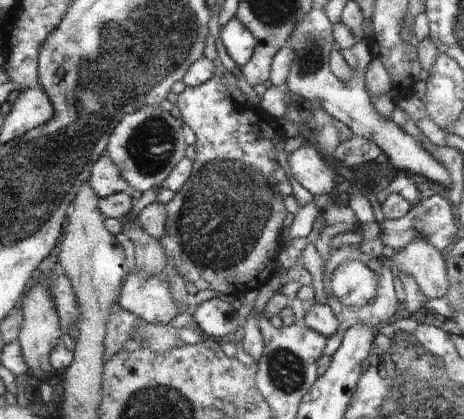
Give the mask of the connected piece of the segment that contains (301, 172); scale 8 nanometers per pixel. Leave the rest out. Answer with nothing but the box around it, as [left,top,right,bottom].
[285,145,336,196]

